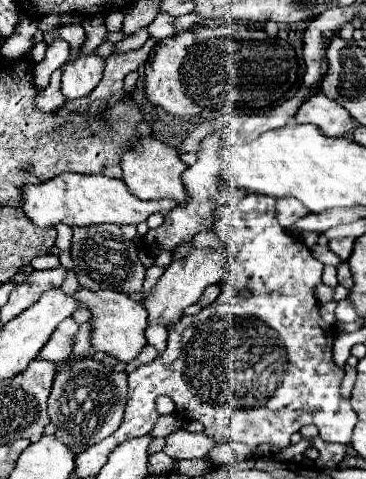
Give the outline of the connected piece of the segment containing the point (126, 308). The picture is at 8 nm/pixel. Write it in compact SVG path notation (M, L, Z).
M79 288L73 298L81 304L85 304L91 312L91 344L99 352L107 352L119 362L131 362L141 348L147 344L145 340L145 328L147 328L147 312L145 308L131 300L123 292L115 290L89 290L89 288Z

